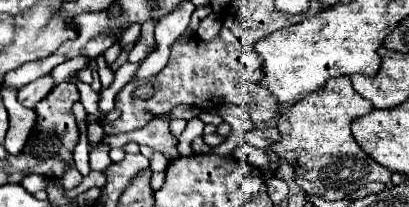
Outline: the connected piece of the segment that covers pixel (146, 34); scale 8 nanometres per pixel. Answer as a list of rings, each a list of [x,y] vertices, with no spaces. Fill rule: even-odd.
[[[150,19],[142,25],[140,39],[128,53],[128,62],[142,61],[150,54],[152,46],[156,42],[154,37],[156,24],[156,20]]]

